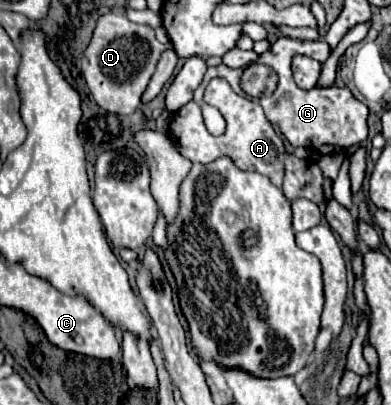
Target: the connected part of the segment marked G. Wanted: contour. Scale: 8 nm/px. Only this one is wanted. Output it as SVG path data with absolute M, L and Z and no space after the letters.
M278 38L268 52L262 54L262 64L270 66L278 74L278 88L274 90L272 96L260 98L260 106L264 108L266 118L280 128L280 132L286 136L286 140L292 146L302 146L302 148L338 148L340 152L356 146L366 140L368 136L368 106L356 100L348 88L314 87L312 90L300 90L292 78L292 58L296 54L310 56L318 62L326 62L330 56L330 48L326 42L300 42L292 38Z

